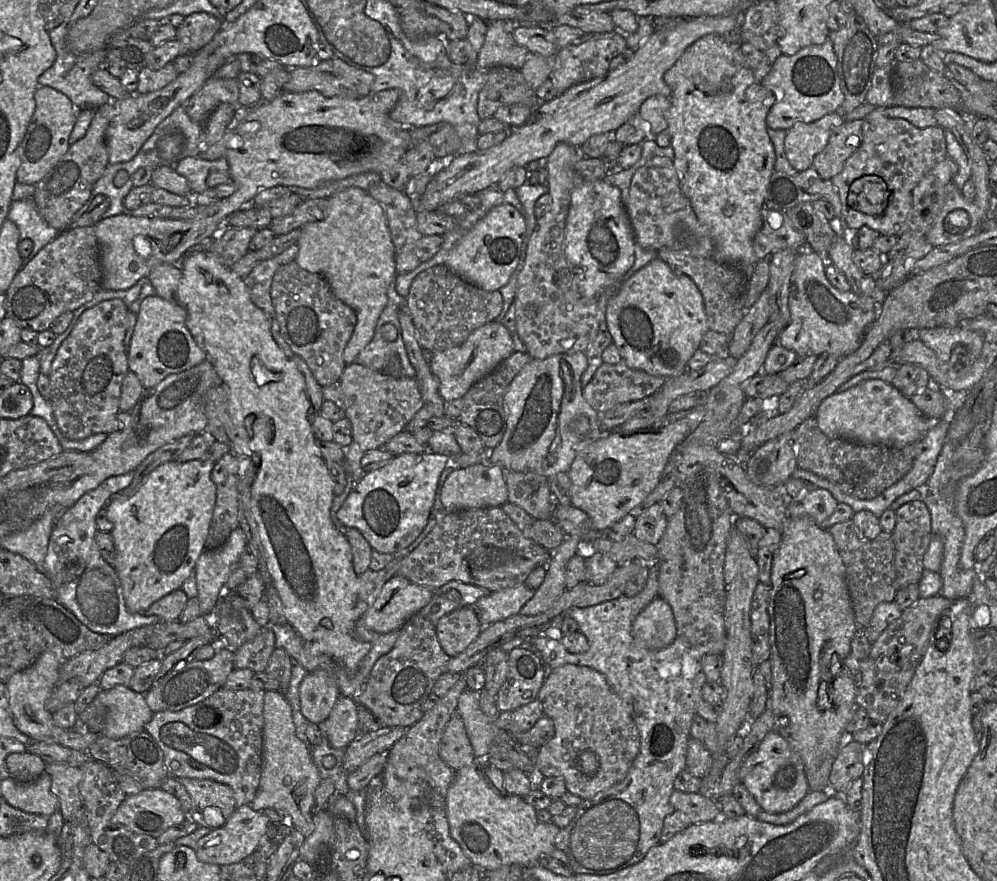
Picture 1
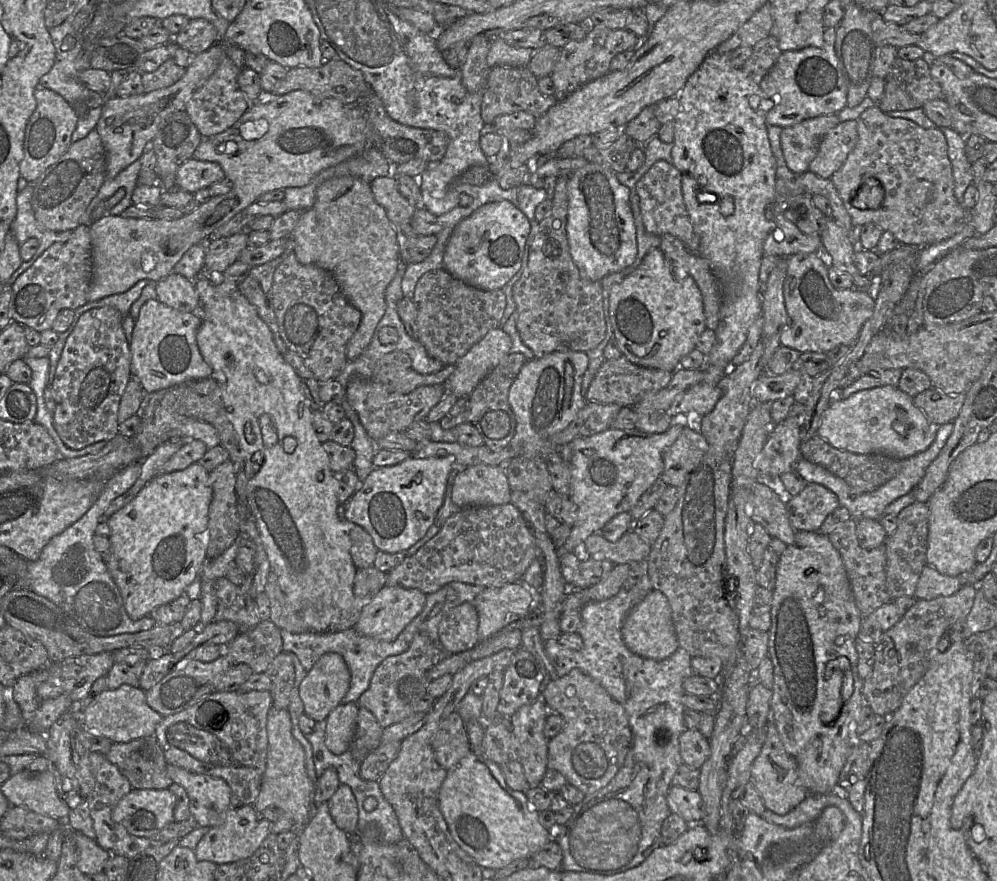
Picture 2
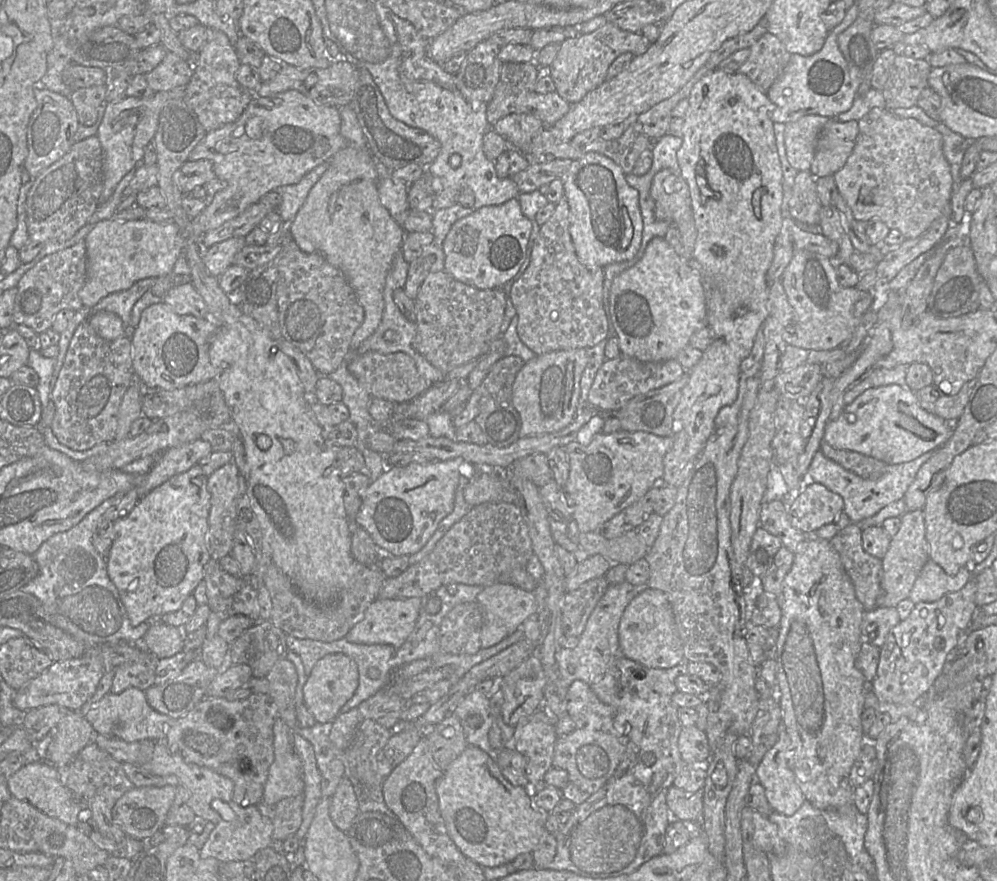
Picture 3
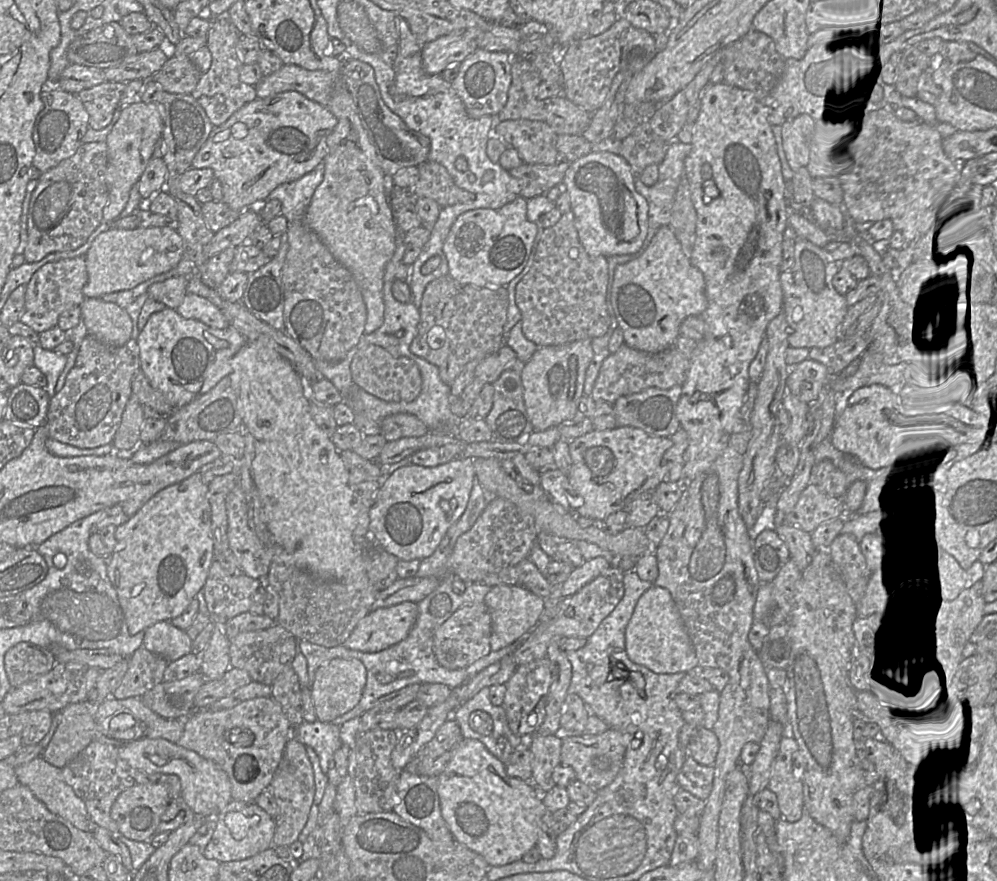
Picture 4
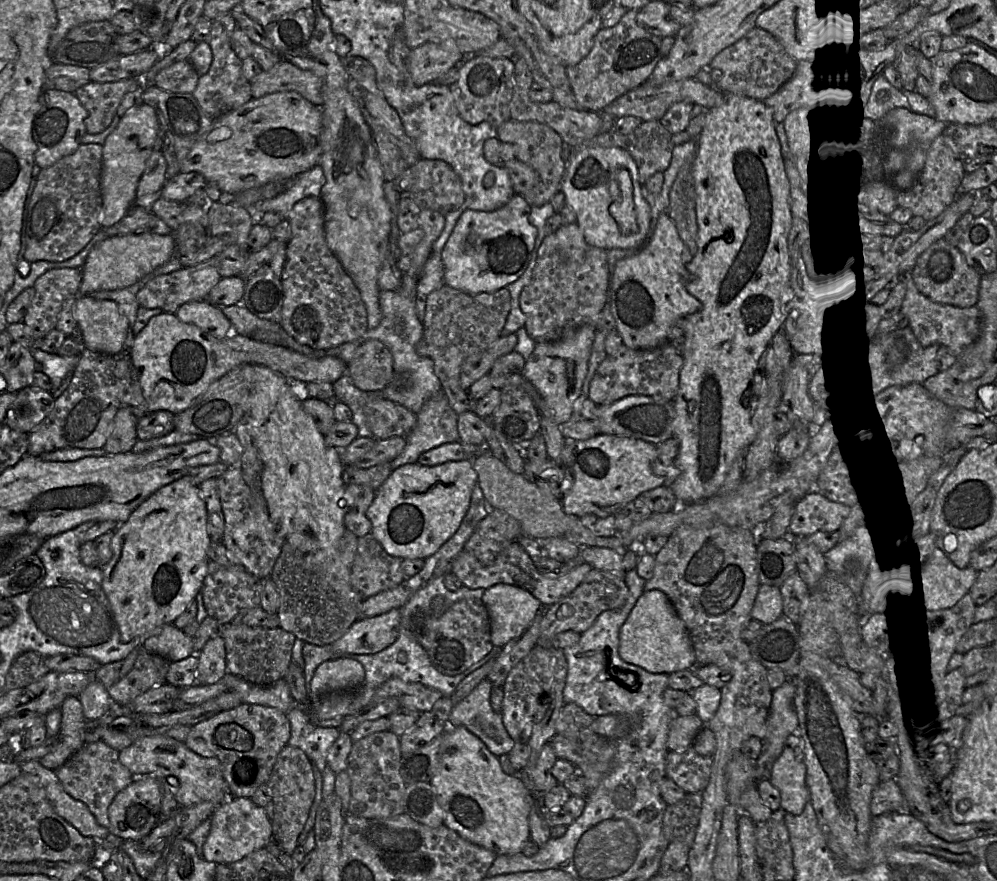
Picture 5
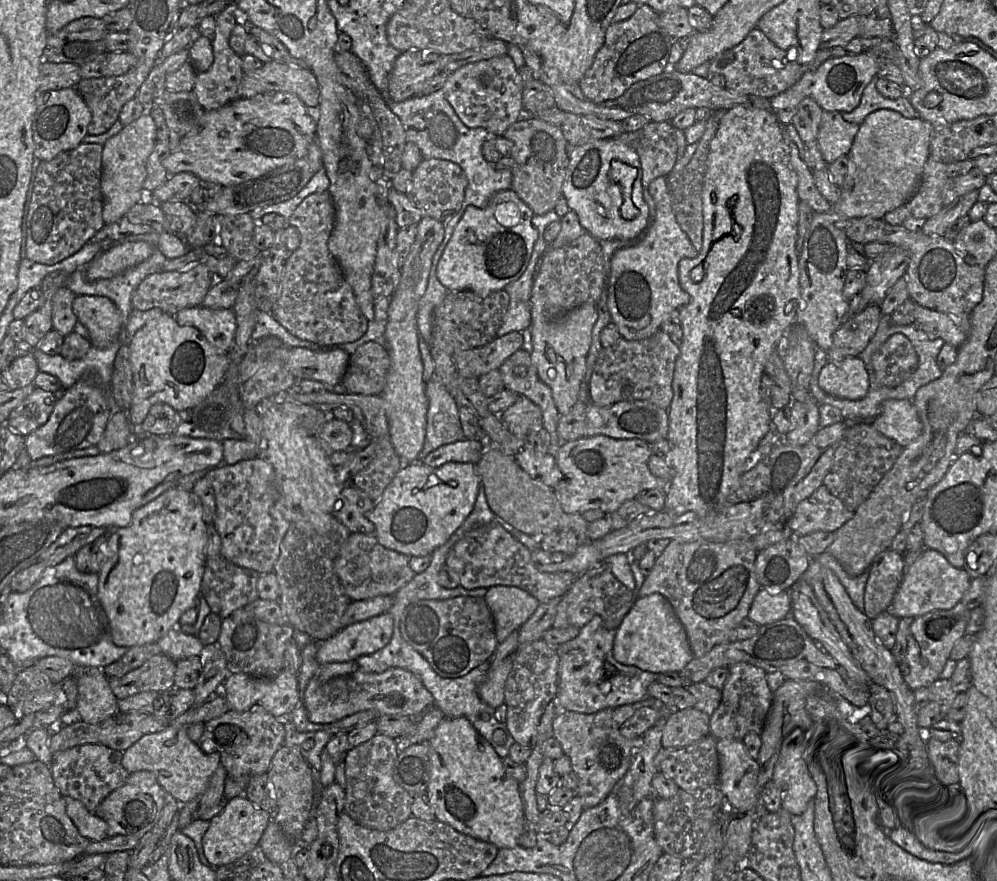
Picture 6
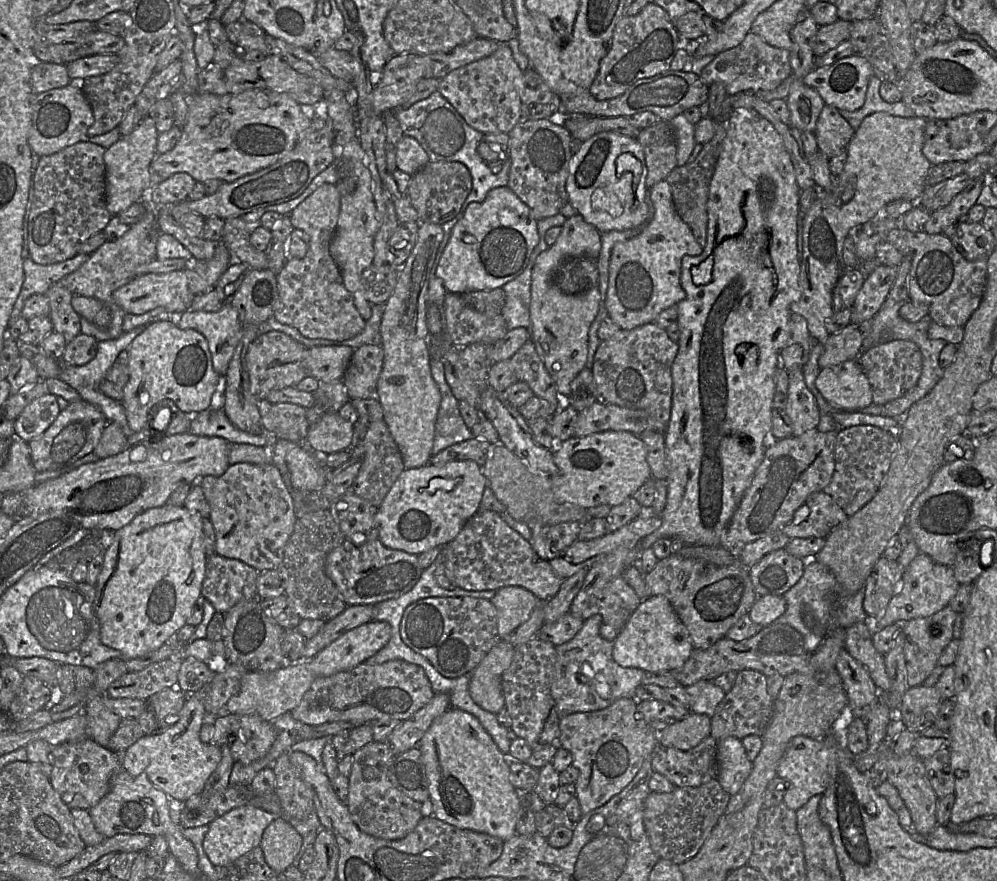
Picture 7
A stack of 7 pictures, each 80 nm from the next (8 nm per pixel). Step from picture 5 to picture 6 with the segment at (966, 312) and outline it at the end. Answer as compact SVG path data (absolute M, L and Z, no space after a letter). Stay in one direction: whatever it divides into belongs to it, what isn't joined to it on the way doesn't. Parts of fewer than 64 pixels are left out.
M916 303L912 324L921 329L929 340L942 339L946 344L959 348L968 337L970 315L953 316Z

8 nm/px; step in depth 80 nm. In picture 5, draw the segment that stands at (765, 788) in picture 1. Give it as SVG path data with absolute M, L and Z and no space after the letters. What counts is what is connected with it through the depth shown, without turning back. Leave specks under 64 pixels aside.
M797 732L787 737L781 755L773 764L769 780L780 792L781 809L800 815L810 800L810 793L806 784L803 741Z

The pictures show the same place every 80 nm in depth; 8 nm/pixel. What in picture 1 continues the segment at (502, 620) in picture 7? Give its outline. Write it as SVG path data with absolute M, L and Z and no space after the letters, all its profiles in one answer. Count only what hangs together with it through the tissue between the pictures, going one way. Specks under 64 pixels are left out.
M524 583L491 592L474 604L482 628L519 614L523 605L532 598L535 590Z

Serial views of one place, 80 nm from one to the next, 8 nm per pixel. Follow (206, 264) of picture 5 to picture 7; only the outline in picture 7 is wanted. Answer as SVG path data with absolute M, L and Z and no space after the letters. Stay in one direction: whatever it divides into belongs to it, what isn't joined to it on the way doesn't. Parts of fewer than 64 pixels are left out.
M185 271L137 276L113 293L113 301L126 314L133 315L142 315L158 307L163 307L169 316L179 316L190 309L194 297L195 295L189 290L188 275Z

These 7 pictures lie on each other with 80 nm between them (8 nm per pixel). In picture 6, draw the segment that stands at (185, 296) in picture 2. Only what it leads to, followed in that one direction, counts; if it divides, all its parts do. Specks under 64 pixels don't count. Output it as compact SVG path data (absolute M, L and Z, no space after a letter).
M199 305L180 310L175 318L180 326L197 328L218 350L229 352L233 347L236 317L232 309L210 309Z

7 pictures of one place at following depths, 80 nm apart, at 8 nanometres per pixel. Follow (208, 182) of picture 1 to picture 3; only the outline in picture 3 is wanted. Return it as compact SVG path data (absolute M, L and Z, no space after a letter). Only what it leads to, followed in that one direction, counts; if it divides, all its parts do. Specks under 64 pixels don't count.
M207 159L187 160L174 174L174 182L184 195L215 178L213 163Z

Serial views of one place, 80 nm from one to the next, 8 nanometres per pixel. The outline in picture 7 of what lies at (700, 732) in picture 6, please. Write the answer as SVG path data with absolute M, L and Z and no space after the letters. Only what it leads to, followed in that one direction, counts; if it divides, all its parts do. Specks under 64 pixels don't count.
M690 712L658 732L658 743L664 747L689 750L710 735L711 718Z

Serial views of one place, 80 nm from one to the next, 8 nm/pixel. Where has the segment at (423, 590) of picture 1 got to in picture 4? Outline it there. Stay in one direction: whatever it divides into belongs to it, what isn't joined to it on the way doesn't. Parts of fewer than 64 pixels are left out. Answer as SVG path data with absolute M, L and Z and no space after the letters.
M402 602L372 609L342 644L363 652L378 652L405 639L417 619L417 604Z

